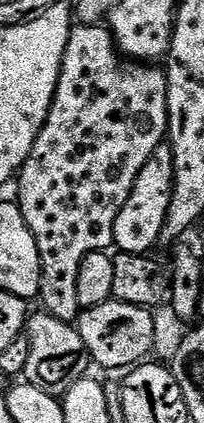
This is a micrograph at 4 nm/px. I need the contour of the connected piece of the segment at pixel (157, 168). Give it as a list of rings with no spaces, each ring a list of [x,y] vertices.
[[[169,145],[158,147],[157,155],[140,168],[140,176],[136,176],[136,184],[124,204],[120,208],[120,216],[116,216],[114,229],[114,246],[124,254],[149,255],[155,245],[159,245],[164,220],[170,211],[170,192],[174,185],[174,153]]]

